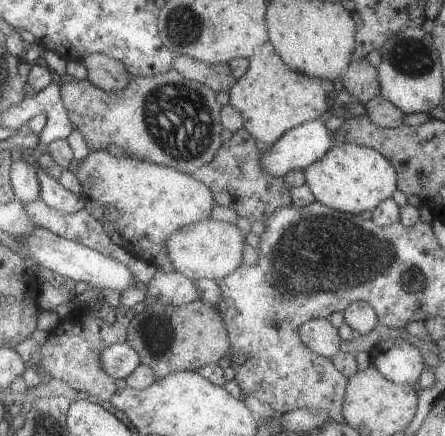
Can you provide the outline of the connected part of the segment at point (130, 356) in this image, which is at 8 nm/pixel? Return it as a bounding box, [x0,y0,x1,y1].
[101,342,143,379]

